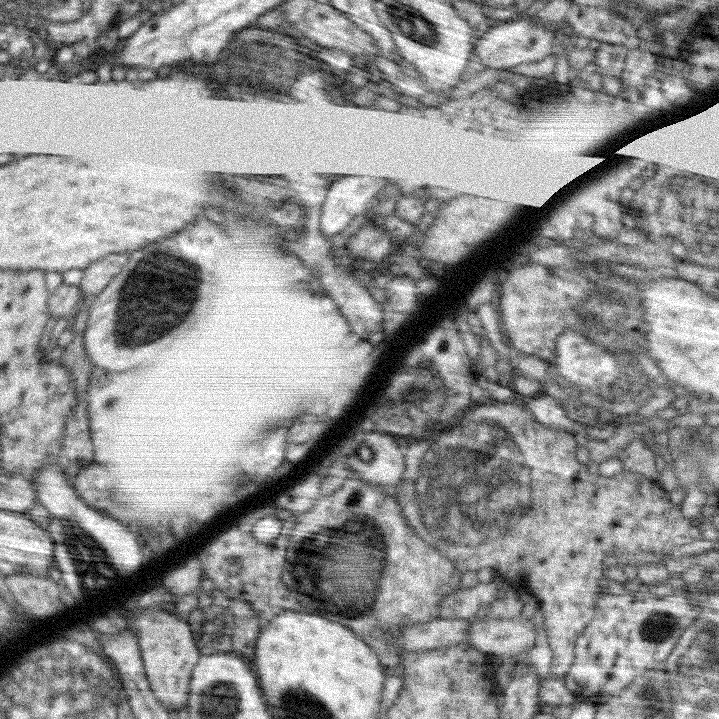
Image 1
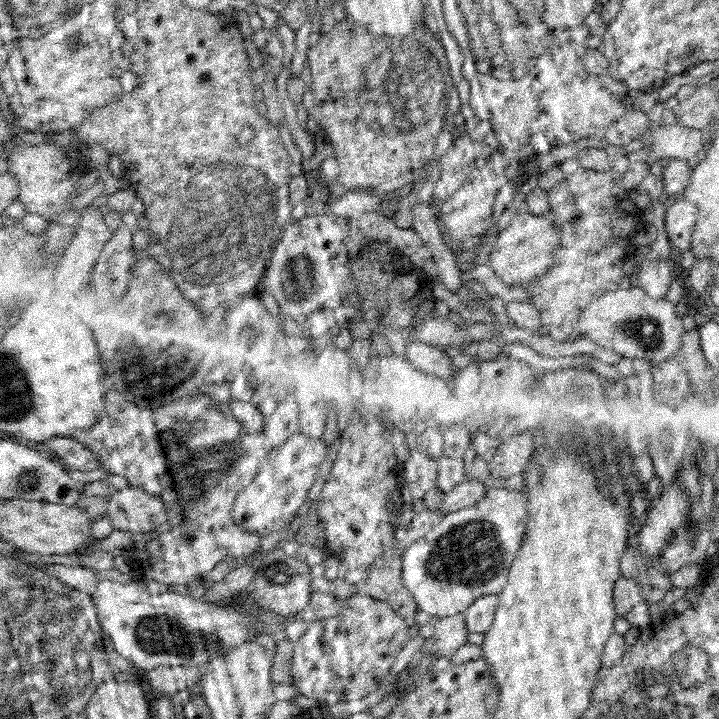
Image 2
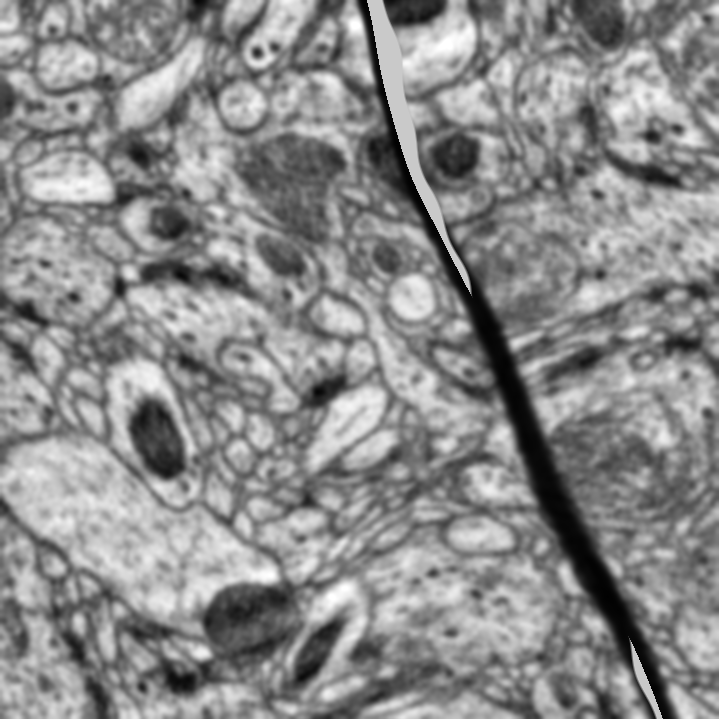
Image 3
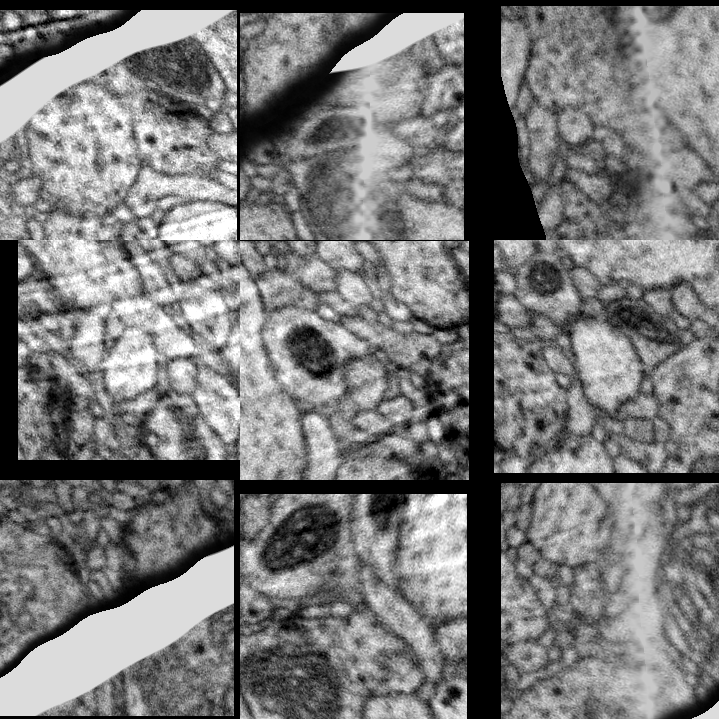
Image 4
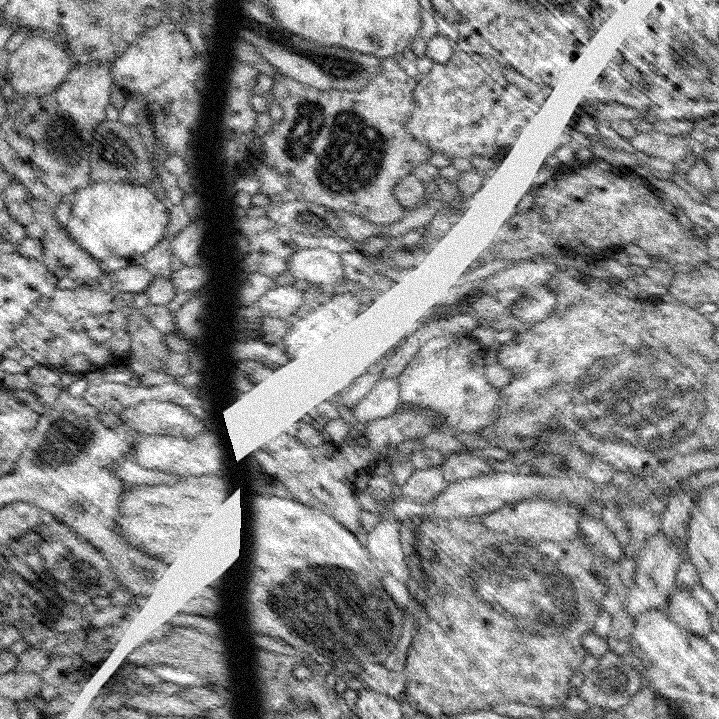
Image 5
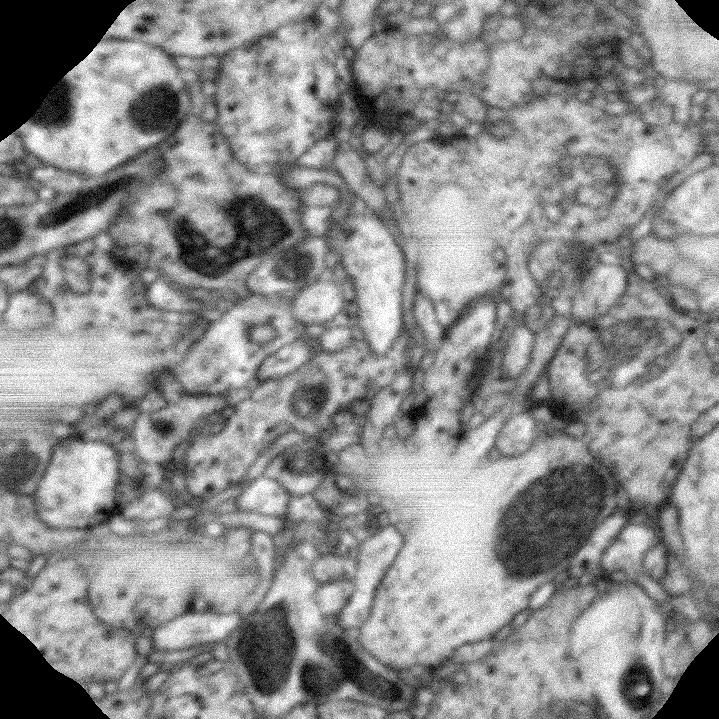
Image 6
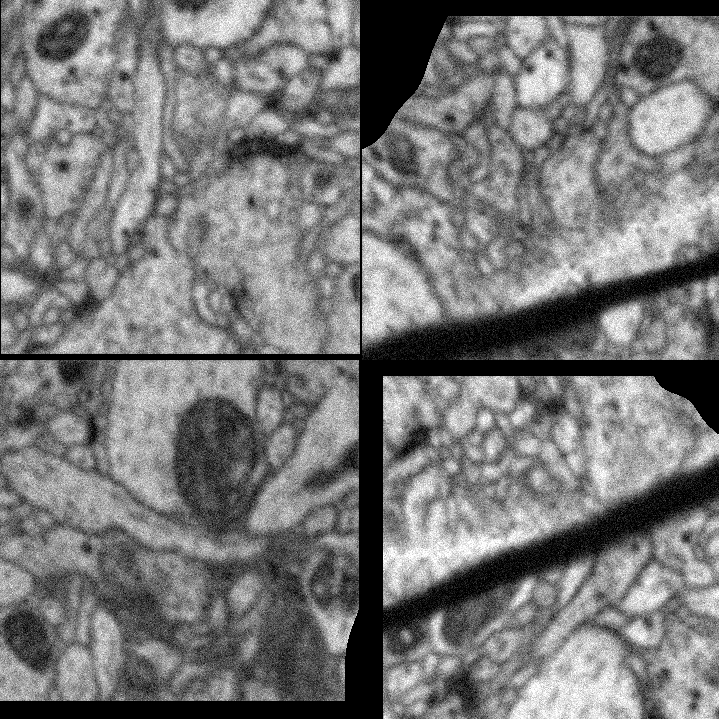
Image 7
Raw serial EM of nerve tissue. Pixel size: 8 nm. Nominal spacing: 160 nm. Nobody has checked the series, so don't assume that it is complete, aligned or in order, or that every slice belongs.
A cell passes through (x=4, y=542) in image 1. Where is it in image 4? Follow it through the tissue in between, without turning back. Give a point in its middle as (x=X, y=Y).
(x=609, y=369)

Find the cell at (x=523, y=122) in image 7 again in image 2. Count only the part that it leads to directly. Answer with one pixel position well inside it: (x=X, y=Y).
(x=131, y=511)

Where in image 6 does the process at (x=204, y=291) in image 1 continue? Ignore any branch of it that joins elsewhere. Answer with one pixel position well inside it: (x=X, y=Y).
(x=329, y=600)

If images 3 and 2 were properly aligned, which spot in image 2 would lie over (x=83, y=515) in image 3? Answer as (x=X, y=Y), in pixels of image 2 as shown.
(x=563, y=622)

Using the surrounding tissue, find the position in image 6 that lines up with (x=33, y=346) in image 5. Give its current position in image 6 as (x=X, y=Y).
(x=136, y=621)

